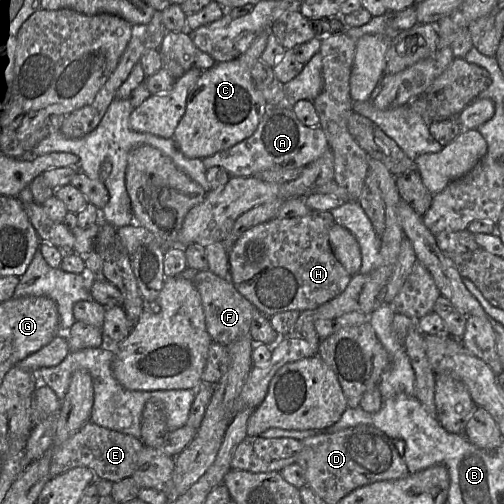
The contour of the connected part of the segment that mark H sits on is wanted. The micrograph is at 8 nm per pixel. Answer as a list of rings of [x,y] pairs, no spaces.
[[[318,210],[303,217],[273,218],[248,229],[228,251],[229,279],[267,317],[286,311],[315,310],[340,295],[352,278],[331,248],[329,231],[334,224],[330,211]]]

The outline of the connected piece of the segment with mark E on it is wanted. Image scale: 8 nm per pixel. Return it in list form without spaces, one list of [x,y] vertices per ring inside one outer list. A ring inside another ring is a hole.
[[[87,422],[74,436],[59,446],[52,445],[50,477],[53,478],[76,467],[91,469],[96,477],[118,482],[132,476],[137,468],[140,451],[144,444],[132,435]]]

